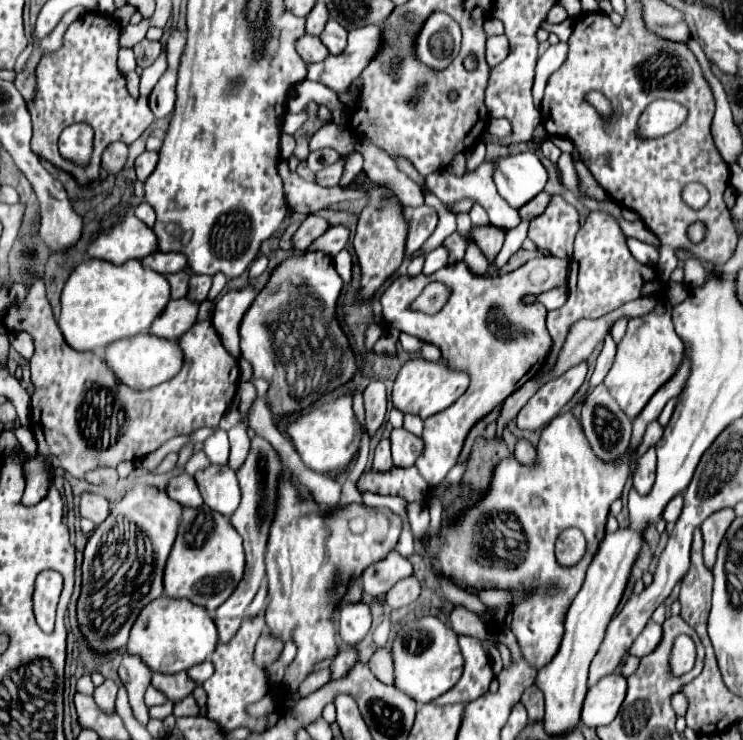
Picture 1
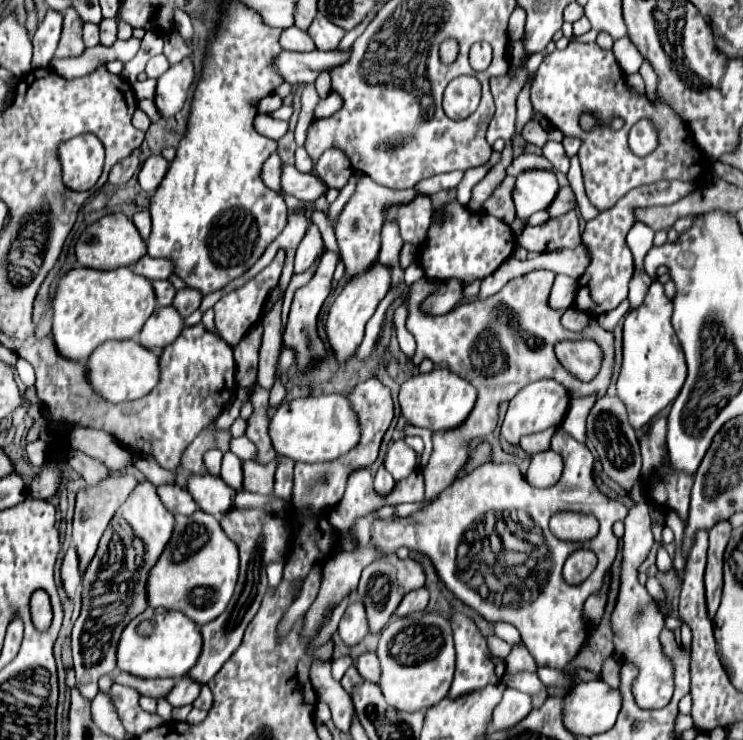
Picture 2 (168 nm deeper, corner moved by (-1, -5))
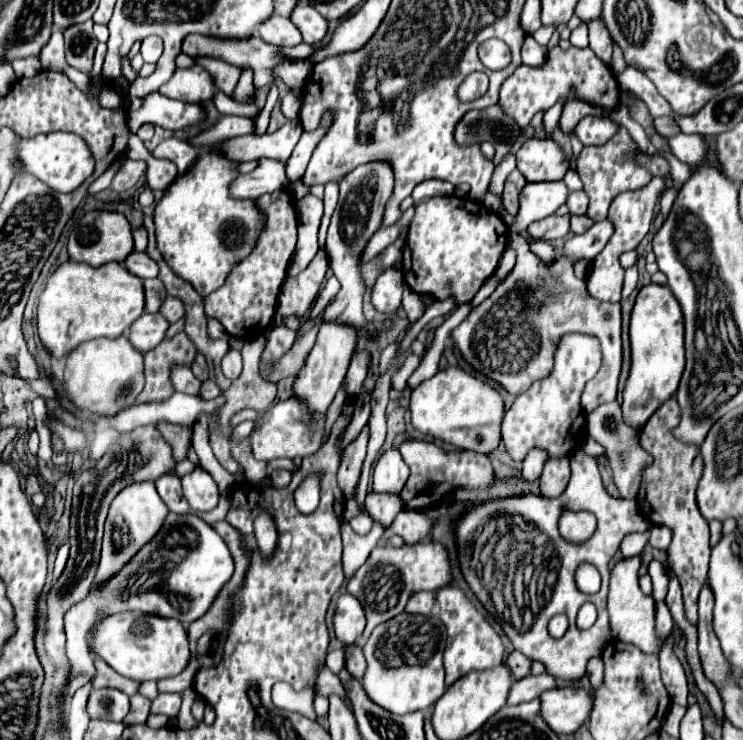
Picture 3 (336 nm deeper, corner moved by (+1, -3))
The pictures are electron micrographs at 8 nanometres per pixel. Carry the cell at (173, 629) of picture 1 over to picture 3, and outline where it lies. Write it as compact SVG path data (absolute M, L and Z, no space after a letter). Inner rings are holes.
M116 613L96 625L94 633L88 635L90 649L102 657L116 673L136 681L160 681L172 677L184 669L190 659L188 635L184 625L176 619L164 619L146 613Z

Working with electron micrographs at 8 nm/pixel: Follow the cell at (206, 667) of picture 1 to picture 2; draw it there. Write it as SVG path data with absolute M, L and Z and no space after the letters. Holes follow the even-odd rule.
M184 675L182 679L176 681L174 689L170 691L170 695L166 697L166 701L172 705L172 707L182 707L182 705L188 705L192 703L198 695L200 695L200 689L202 685L198 681L194 681L192 677Z

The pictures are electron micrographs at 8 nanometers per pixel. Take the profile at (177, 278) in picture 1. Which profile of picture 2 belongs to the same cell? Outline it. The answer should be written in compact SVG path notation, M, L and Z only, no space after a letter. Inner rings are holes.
M154 281L154 291L156 291L156 297L158 297L158 305L172 305L174 301L174 295L176 295L176 289L170 281Z

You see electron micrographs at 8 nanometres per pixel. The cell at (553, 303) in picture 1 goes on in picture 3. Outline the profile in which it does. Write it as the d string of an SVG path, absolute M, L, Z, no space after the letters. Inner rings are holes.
M532 241L530 243L530 249L544 261L544 263L552 263L554 257L556 257L556 249L552 243L546 243L546 241Z

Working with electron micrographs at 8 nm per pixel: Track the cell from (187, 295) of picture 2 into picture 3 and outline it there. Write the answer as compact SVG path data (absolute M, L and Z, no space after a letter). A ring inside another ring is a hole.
M166 297L160 307L160 313L166 317L168 323L176 323L178 319L184 317L184 303L176 297Z

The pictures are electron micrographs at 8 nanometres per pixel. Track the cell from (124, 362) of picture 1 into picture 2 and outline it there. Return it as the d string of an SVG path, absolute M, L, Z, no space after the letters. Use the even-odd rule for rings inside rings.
M106 341L88 359L88 379L92 387L108 401L132 401L148 395L160 381L160 351L142 347L138 341Z

